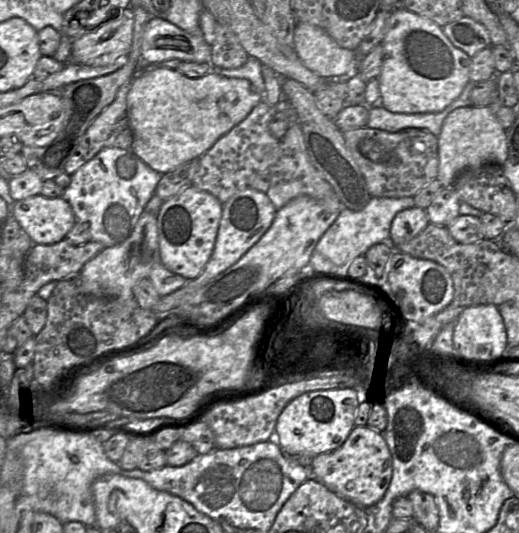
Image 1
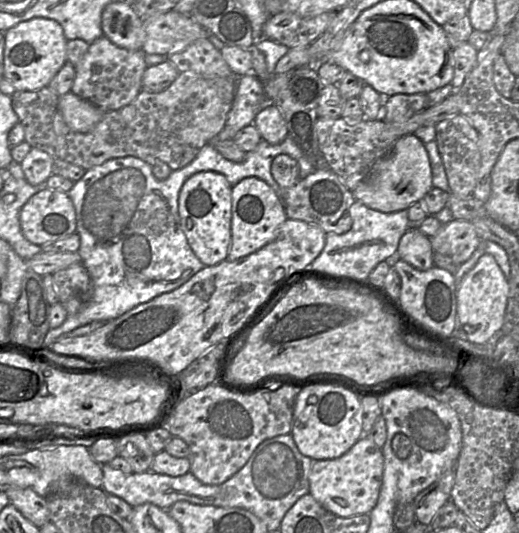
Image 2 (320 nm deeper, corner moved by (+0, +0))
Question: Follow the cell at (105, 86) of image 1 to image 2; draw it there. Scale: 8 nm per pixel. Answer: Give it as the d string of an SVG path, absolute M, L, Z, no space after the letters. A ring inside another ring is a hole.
M49 86L33 91L16 90L11 95L13 110L24 128L24 141L53 157L56 157L53 118L58 109L59 97Z

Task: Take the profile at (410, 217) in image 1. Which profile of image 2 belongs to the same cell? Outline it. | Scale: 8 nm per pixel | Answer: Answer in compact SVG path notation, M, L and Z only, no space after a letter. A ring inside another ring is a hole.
M414 224L401 237L396 253L418 270L426 271L434 266L431 239Z

